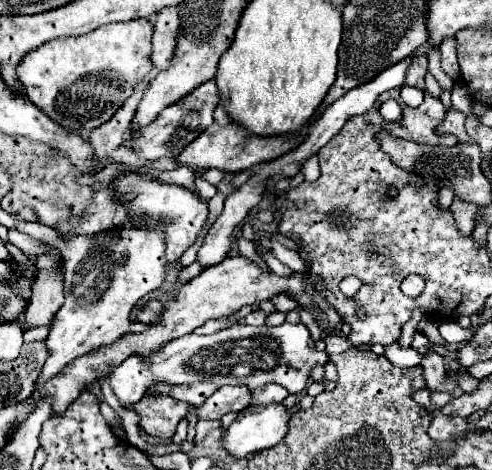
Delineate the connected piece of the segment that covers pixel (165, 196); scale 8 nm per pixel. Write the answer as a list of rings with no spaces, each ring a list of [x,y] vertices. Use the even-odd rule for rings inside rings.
[[[133,172],[121,174],[113,184],[117,186],[119,196],[125,196],[125,200],[129,200],[131,220],[137,226],[145,226],[145,228],[163,228],[167,236],[167,260],[169,262],[179,260],[181,254],[195,242],[195,236],[201,232],[205,218],[209,214],[207,204],[183,186],[161,184],[157,180]]]

